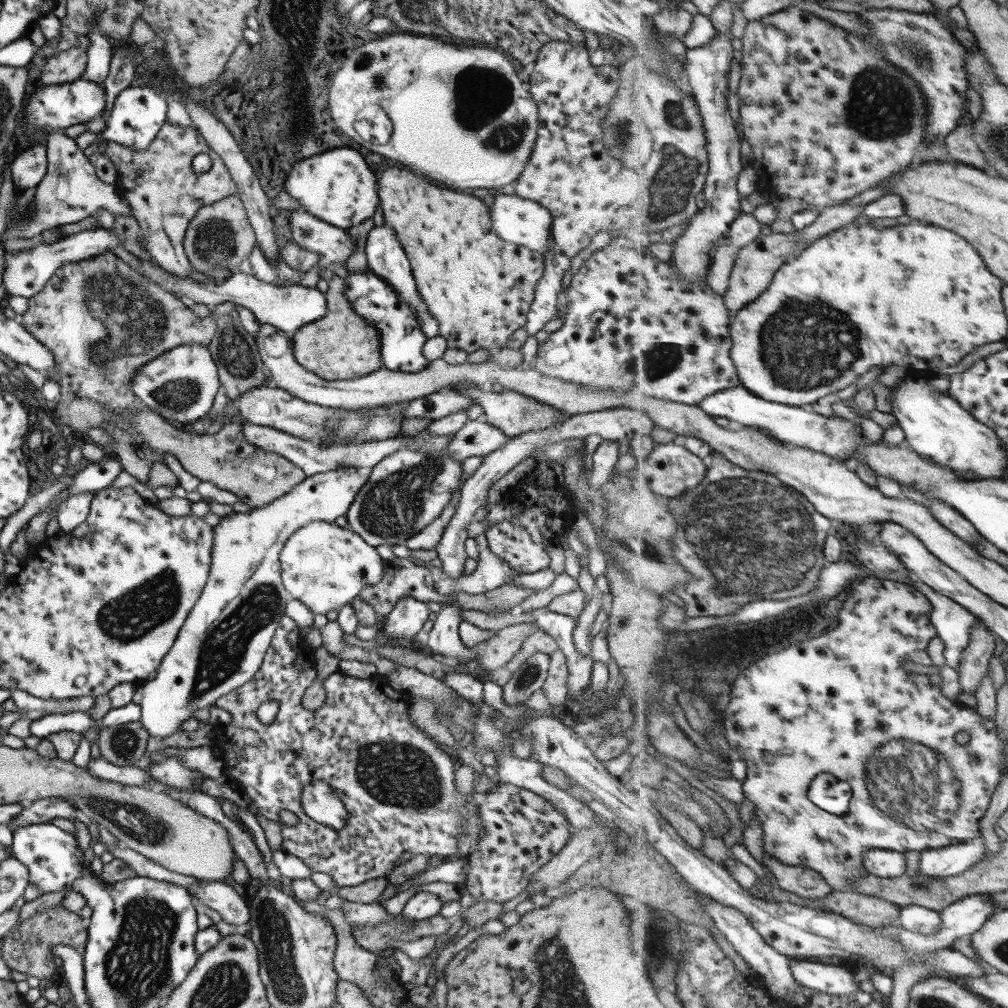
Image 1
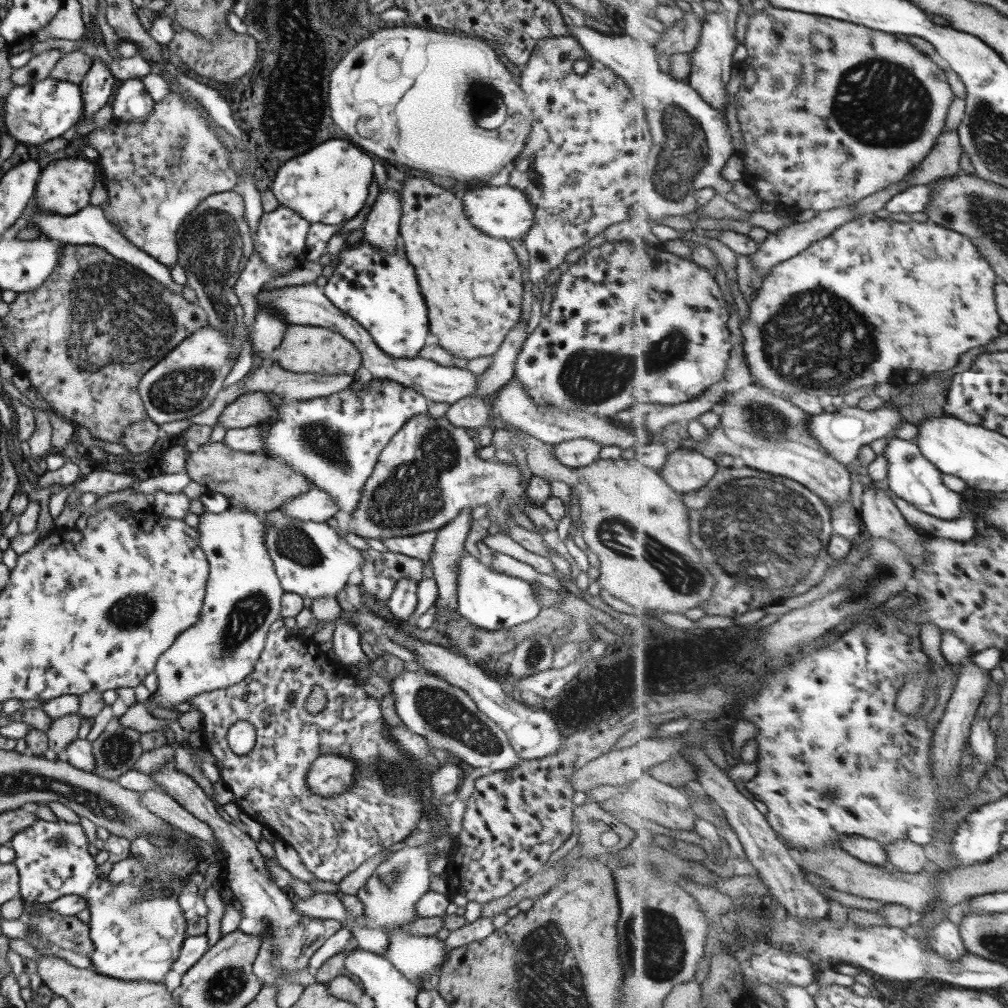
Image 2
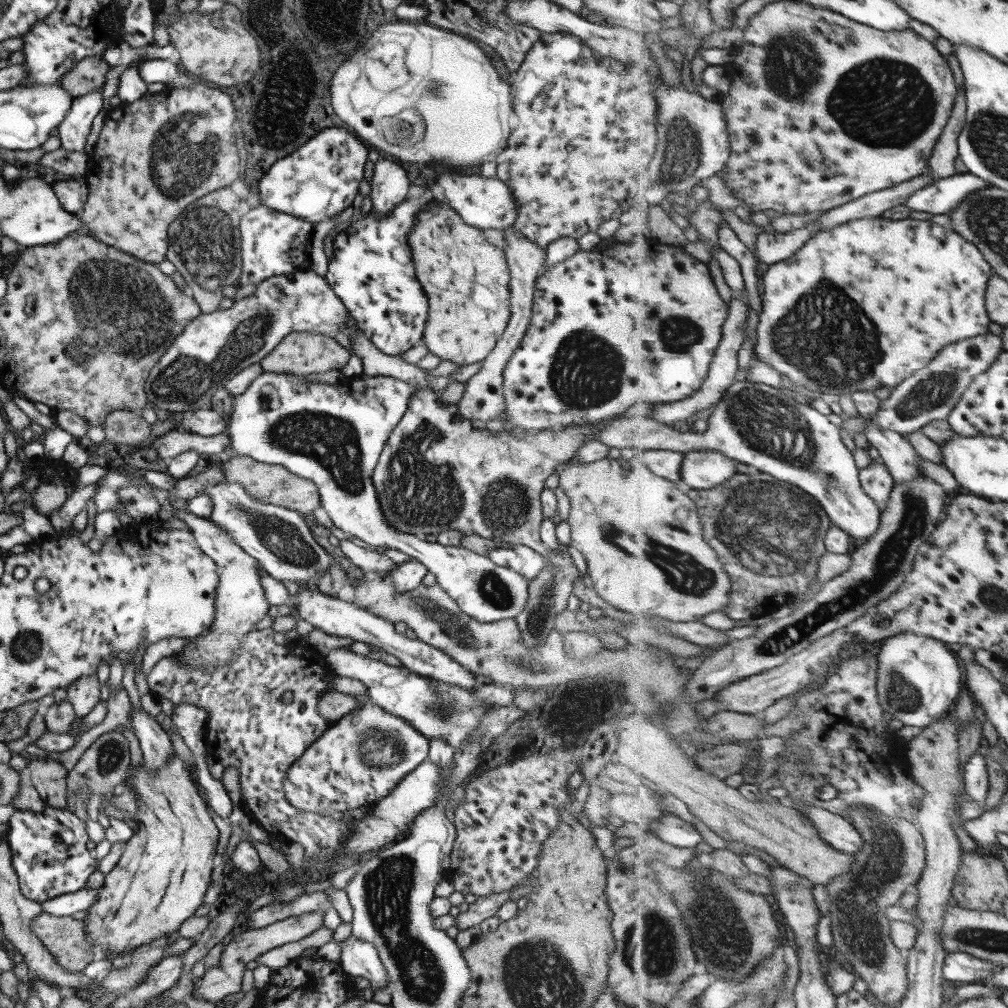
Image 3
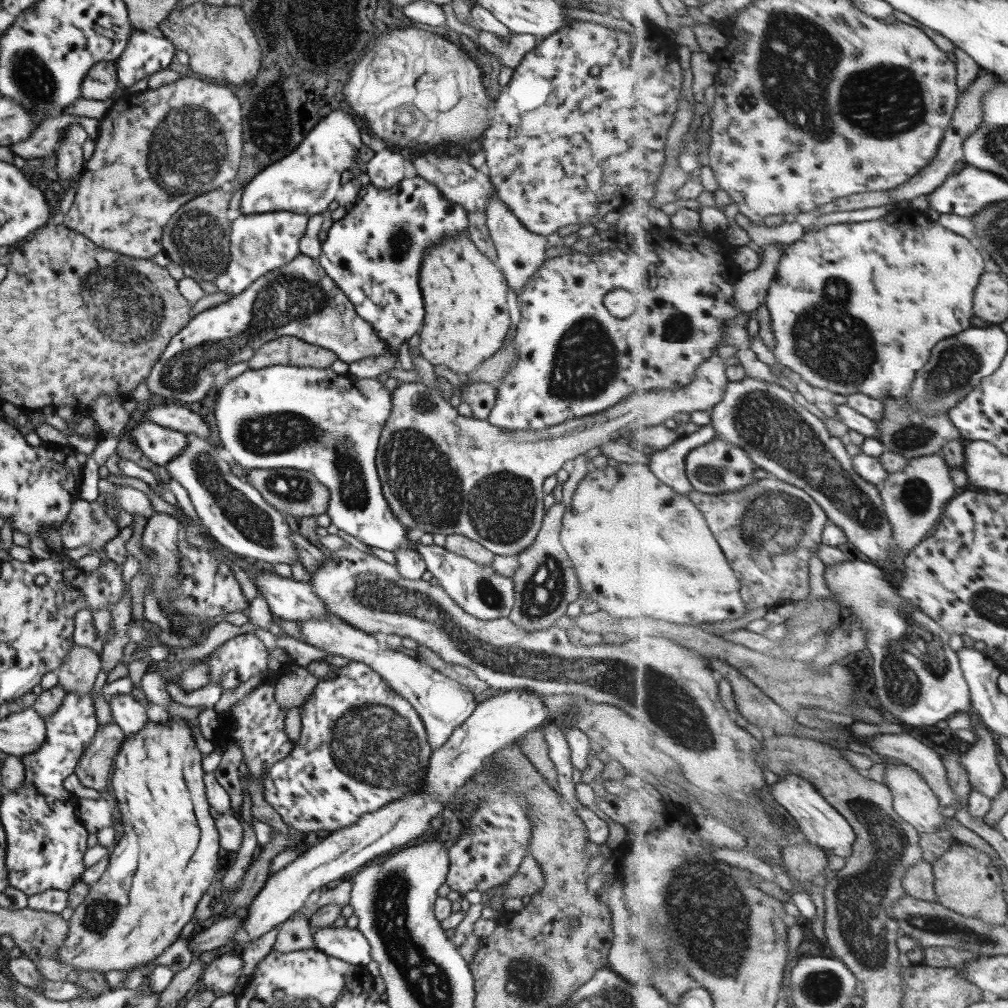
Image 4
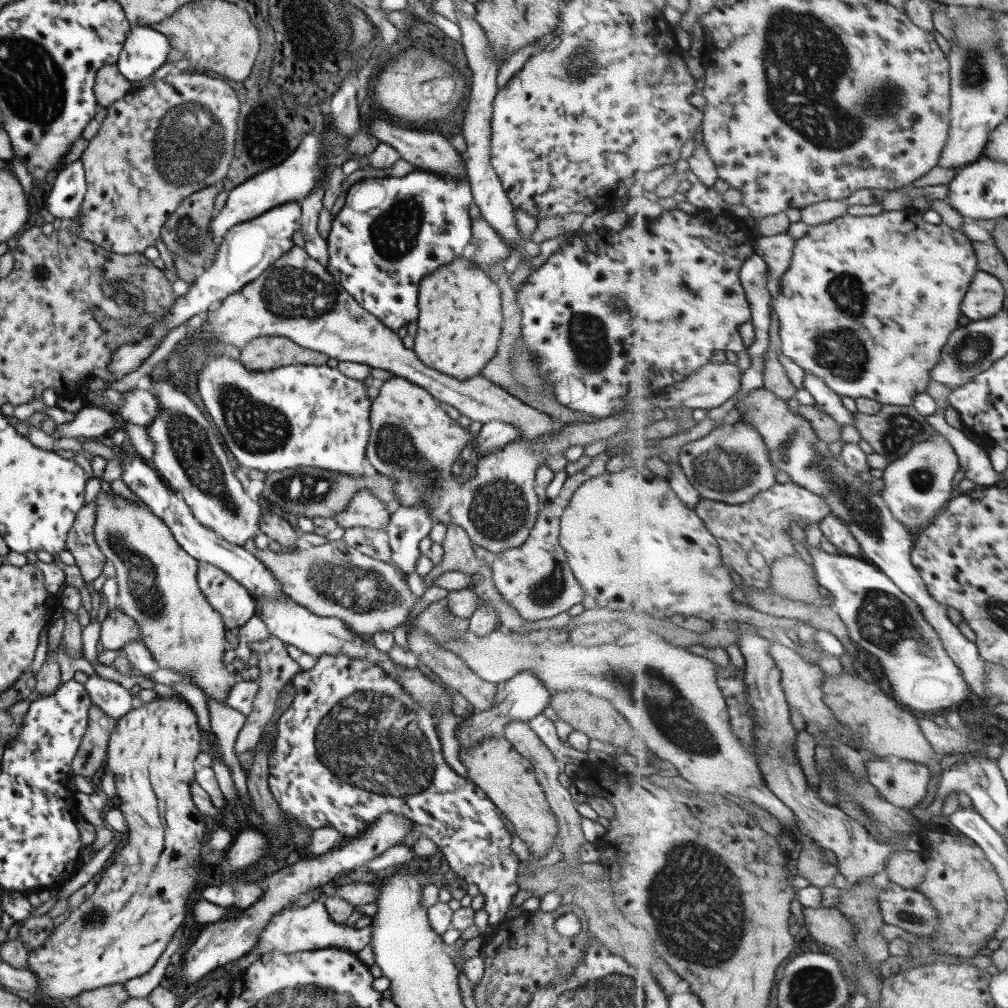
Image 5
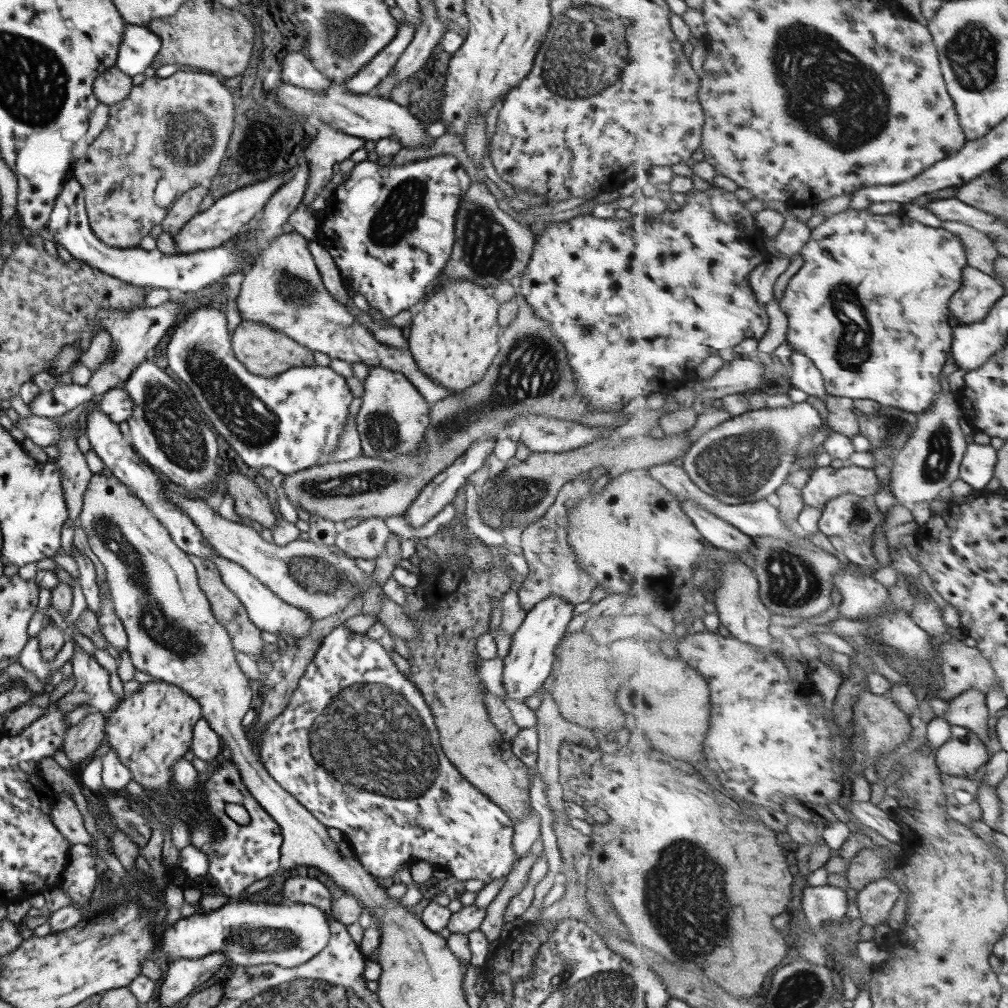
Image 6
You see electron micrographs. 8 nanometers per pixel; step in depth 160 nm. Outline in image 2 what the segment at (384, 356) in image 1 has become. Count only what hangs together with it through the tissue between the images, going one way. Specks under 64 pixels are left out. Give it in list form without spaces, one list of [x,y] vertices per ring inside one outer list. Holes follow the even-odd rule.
[[[363,237],[350,247],[342,247],[323,294],[335,308],[359,323],[383,354],[393,358],[419,357],[428,333],[427,309],[401,242],[390,255],[373,248]]]

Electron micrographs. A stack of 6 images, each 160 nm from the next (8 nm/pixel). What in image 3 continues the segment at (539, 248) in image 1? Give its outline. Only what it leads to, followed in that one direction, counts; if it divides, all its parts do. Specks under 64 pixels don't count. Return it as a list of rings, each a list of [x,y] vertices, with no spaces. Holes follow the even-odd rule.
[[[443,172],[437,176],[437,182],[443,188],[447,204],[461,217],[461,220],[472,227],[497,229],[502,231],[512,226],[516,217],[516,204],[509,189],[496,177],[484,177],[472,173]]]

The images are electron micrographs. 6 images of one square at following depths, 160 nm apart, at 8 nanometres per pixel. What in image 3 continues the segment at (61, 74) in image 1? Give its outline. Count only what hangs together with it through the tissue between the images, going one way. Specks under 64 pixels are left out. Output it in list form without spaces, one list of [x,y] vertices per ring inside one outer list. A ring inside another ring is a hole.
[[[100,55],[87,56],[68,68],[58,84],[72,98],[97,92],[103,88],[108,67]]]

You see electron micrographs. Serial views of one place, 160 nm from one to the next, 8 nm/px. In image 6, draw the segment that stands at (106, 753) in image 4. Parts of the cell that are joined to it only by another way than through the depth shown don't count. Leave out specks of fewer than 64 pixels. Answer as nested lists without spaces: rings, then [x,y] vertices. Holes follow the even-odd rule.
[[[91,710],[81,722],[70,726],[64,732],[62,751],[72,765],[93,756],[98,748],[105,746],[104,724],[105,719],[101,713]]]

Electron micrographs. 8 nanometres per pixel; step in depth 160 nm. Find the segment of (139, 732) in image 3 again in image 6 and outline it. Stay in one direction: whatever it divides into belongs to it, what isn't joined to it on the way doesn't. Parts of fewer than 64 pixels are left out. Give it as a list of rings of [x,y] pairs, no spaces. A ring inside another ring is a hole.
[[[78,645],[74,646],[69,659],[75,684],[58,699],[58,708],[68,712],[79,705],[89,705],[99,712],[112,711],[119,699],[115,699],[109,689],[109,673]]]

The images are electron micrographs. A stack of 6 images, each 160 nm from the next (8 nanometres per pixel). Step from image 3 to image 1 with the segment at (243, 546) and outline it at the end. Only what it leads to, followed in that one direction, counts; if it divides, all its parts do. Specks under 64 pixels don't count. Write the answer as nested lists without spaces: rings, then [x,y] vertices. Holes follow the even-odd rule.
[[[313,521],[301,526],[287,537],[278,554],[280,579],[290,598],[300,600],[312,614],[325,615],[327,611],[348,604],[358,596],[361,588],[380,581],[383,559],[375,551],[375,547],[367,544],[351,529],[339,527],[335,523]]]

